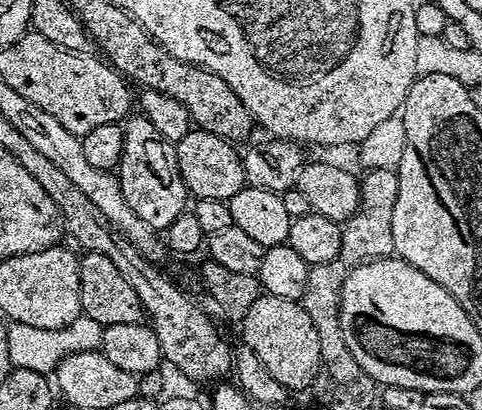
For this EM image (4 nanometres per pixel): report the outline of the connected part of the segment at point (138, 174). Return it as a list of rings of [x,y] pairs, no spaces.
[[[142,113],[132,114],[122,124],[122,128],[125,145],[121,149],[121,161],[117,168],[121,193],[125,197],[129,209],[133,209],[133,213],[137,213],[137,217],[141,217],[141,221],[149,221],[149,225],[153,225],[155,230],[160,233],[166,232],[167,227],[173,225],[173,221],[184,211],[189,203],[189,192],[183,184],[181,169],[177,169],[175,143],[163,137],[153,127],[152,122],[147,120]]]

